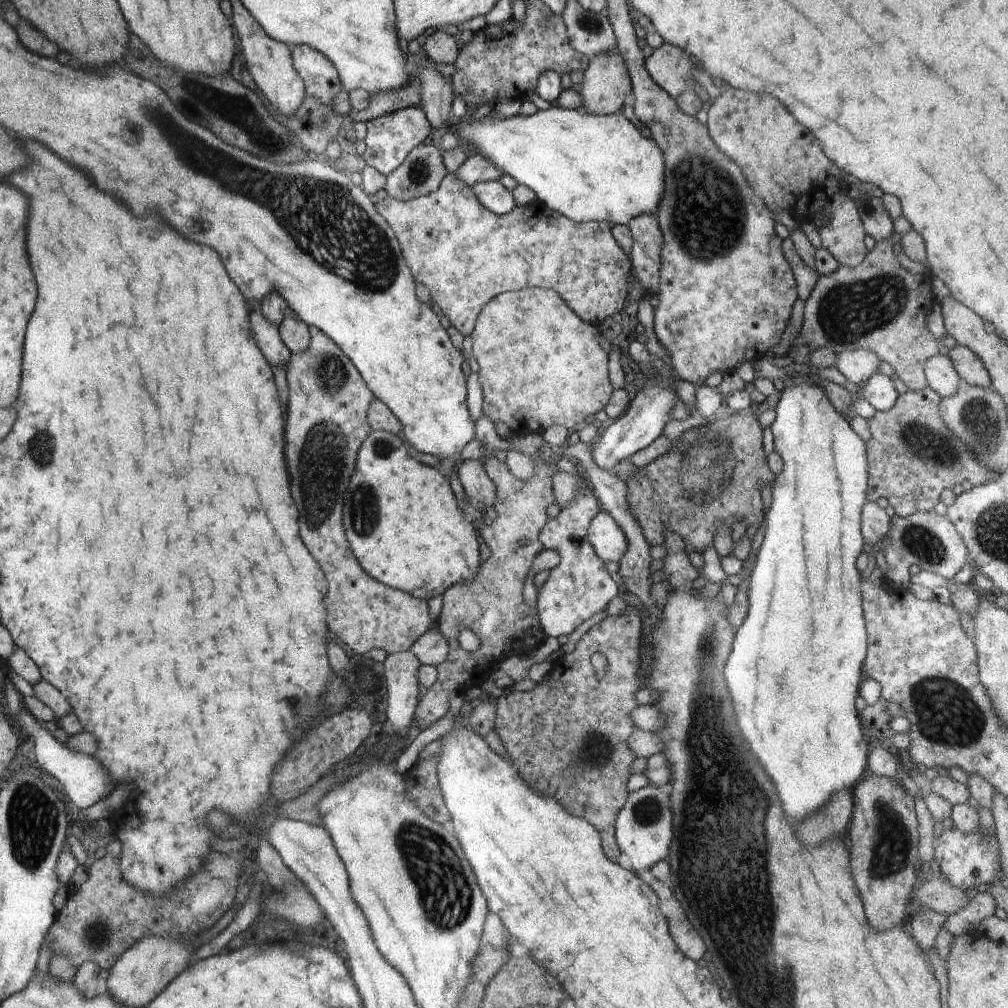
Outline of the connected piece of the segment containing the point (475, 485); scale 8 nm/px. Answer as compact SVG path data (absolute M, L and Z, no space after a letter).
M467 459L458 464L458 478L468 497L480 504L481 509L494 506L496 488L482 466L483 460Z

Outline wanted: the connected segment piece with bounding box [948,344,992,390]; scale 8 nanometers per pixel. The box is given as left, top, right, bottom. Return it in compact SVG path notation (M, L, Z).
M956 344L948 353L948 358L950 358L952 367L963 382L979 388L986 388L987 390L992 389L986 368L984 368L980 358L972 350L969 350L966 346Z

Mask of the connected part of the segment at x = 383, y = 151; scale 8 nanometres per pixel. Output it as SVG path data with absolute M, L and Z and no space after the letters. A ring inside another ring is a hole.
M407 107L384 114L366 124L366 152L362 154L362 159L368 167L378 170L385 177L394 172L414 148L423 145L424 139L431 133L432 128L420 107Z

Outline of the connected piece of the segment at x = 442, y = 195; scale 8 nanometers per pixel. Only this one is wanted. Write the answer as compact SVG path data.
M448 173L442 180L440 187L435 192L428 194L424 197L419 197L413 200L400 201L396 198L388 196L384 200L375 200L375 208L377 212L388 222L388 225L392 228L400 249L402 250L402 256L404 256L404 262L408 264L412 276L414 276L414 283L422 284L428 288L428 292L432 294L432 300L440 306L444 316L450 320L450 323L456 330L460 330L464 337L471 335L475 328L475 322L477 321L482 308L490 302L490 298L494 298L496 294L500 292L514 292L514 290L520 290L524 286L544 286L544 288L552 288L560 294L560 298L564 298L564 302L568 302L568 306L574 310L580 319L594 325L597 329L604 323L606 318L614 314L622 312L624 308L624 302L628 296L630 289L629 278L631 271L631 261L629 255L622 250L618 242L612 235L612 225L605 221L587 221L587 222L573 222L566 216L555 212L554 210L547 209L541 205L533 204L526 206L516 206L510 214L496 215L490 212L488 208L482 206L482 202L474 196L472 188L468 188L466 184L462 184L458 178L454 178L454 174Z

